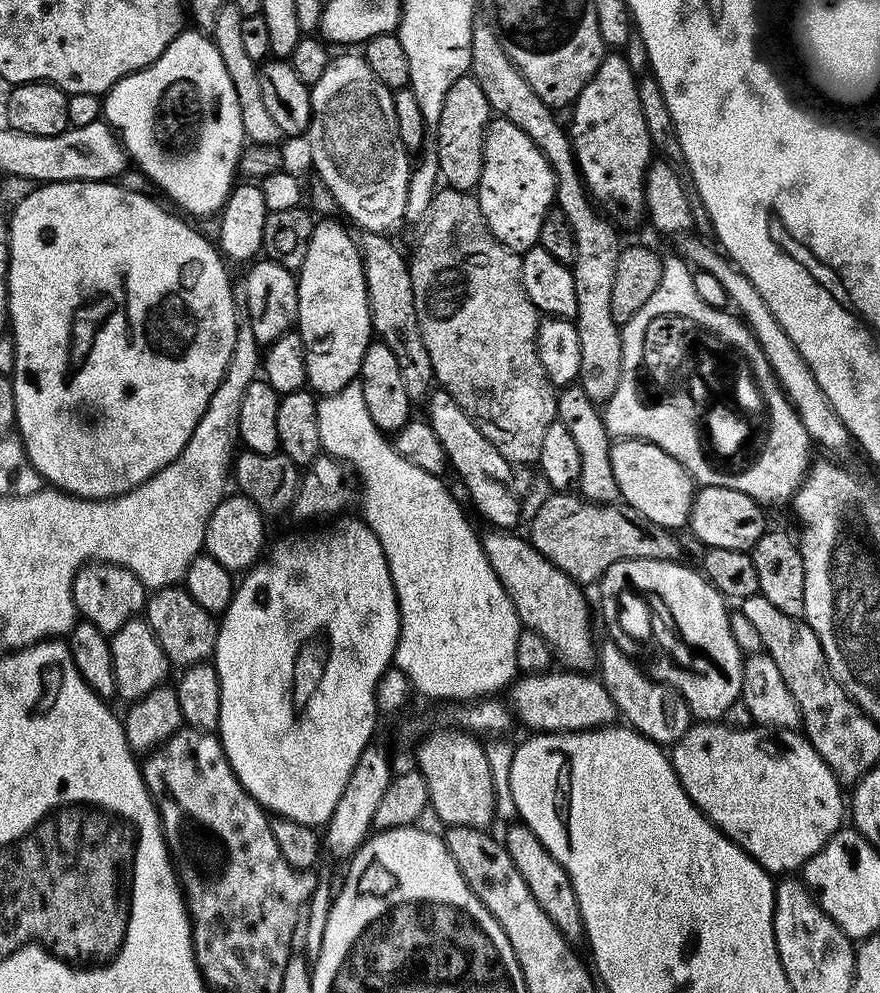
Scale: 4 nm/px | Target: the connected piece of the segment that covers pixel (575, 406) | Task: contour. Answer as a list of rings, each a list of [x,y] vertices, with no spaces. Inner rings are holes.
[[[579,382],[568,384],[565,388],[559,389],[556,397],[556,418],[562,422],[562,426],[566,426],[566,431],[574,438],[578,449],[578,459],[582,465],[578,481],[579,495],[585,500],[594,501],[595,504],[610,504],[619,501],[620,491],[618,482],[614,478],[614,466],[610,466],[610,450],[614,438],[608,432],[597,401],[589,398]]]

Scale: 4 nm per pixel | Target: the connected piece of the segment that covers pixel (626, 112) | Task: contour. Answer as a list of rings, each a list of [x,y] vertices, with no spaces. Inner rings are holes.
[[[622,54],[605,55],[594,78],[586,82],[571,105],[571,112],[570,135],[576,164],[580,167],[584,187],[588,189],[599,211],[621,229],[636,228],[643,220],[645,223],[644,179],[646,170],[654,159],[654,149],[646,130],[646,118],[642,118],[642,102],[638,102],[638,77],[630,70],[628,59]]]

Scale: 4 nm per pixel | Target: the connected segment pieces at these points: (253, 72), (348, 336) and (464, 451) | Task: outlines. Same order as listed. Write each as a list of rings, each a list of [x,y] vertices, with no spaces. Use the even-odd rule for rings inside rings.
[[[225,2],[218,10],[216,23],[210,29],[210,38],[216,44],[218,54],[222,54],[222,63],[226,65],[226,74],[230,74],[230,82],[234,82],[234,94],[238,94],[238,110],[242,110],[242,130],[245,137],[252,142],[263,142],[268,146],[279,145],[282,134],[278,130],[274,118],[266,111],[262,99],[262,89],[258,87],[260,69],[257,61],[250,59],[244,48],[241,37],[243,14],[230,2]]]
[[[324,218],[312,230],[310,250],[302,262],[298,286],[298,331],[306,350],[307,387],[329,396],[359,377],[362,358],[374,333],[366,290],[364,259],[357,237],[351,236],[336,218]]]
[[[433,391],[426,401],[426,419],[428,425],[438,434],[438,442],[442,442],[444,452],[448,456],[451,471],[460,475],[476,512],[482,519],[496,530],[512,530],[522,520],[522,491],[516,485],[517,469],[502,454],[498,454],[498,446],[478,430],[476,421],[454,402],[449,392]]]

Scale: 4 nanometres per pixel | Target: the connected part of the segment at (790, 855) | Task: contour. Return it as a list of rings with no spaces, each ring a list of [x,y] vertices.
[[[696,722],[688,729],[681,740],[671,745],[670,759],[672,761],[672,769],[676,771],[678,782],[682,786],[682,790],[686,790],[686,794],[691,798],[692,805],[712,823],[714,827],[723,835],[731,838],[734,843],[746,853],[752,856],[764,867],[770,874],[776,872],[784,872],[780,874],[792,874],[795,870],[803,869],[804,863],[814,854],[818,854],[824,849],[824,844],[835,832],[840,831],[842,821],[846,816],[846,796],[842,791],[842,785],[839,780],[834,778],[832,771],[826,766],[826,762],[816,753],[814,746],[810,743],[807,736],[799,731],[791,728],[777,728],[775,730],[765,728],[763,726],[751,726],[749,728],[729,728],[720,722]]]

